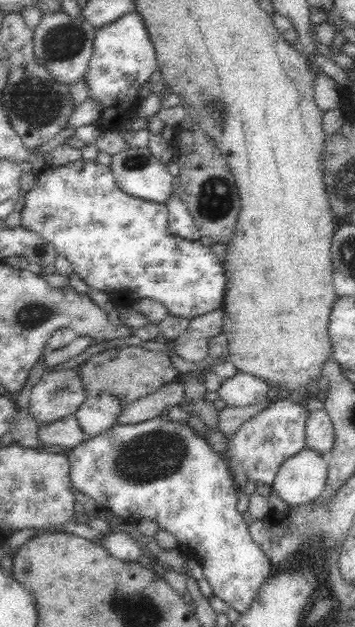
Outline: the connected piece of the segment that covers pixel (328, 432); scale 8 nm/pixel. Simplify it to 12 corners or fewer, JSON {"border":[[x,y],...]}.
{"border":[[326,408],[309,412],[306,448],[328,455],[334,424]]}

